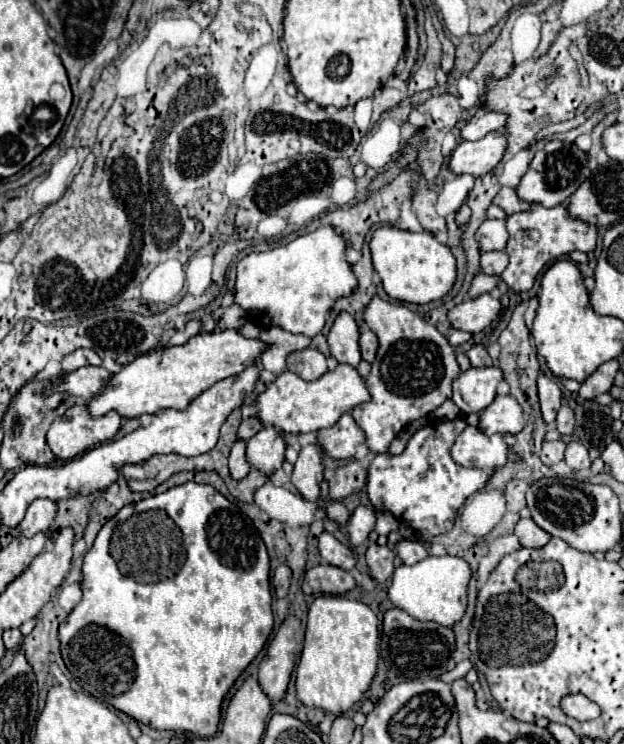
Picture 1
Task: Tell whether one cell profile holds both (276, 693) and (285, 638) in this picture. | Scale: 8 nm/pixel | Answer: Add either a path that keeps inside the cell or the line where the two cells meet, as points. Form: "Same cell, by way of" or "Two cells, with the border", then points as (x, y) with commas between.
Same cell, by way of (282, 666)

